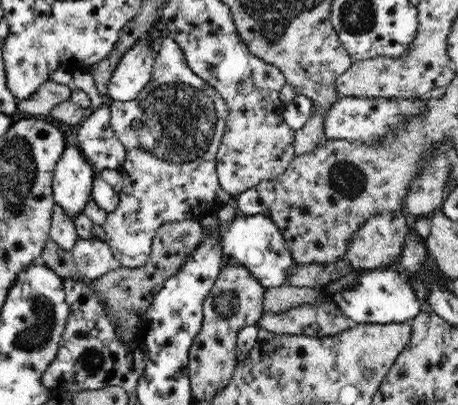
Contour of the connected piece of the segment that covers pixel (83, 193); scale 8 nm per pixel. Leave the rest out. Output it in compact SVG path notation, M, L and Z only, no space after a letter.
M66 147L53 173L53 198L64 213L74 219L84 213L97 172L78 148Z

